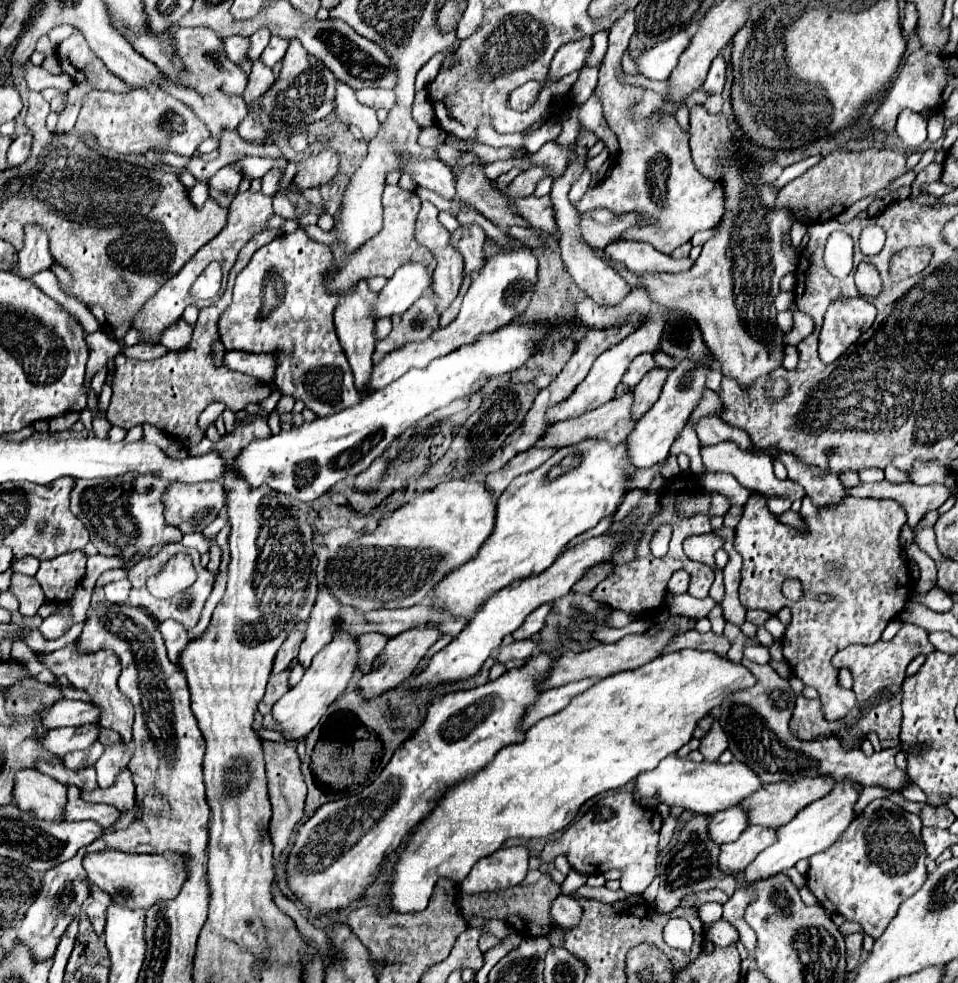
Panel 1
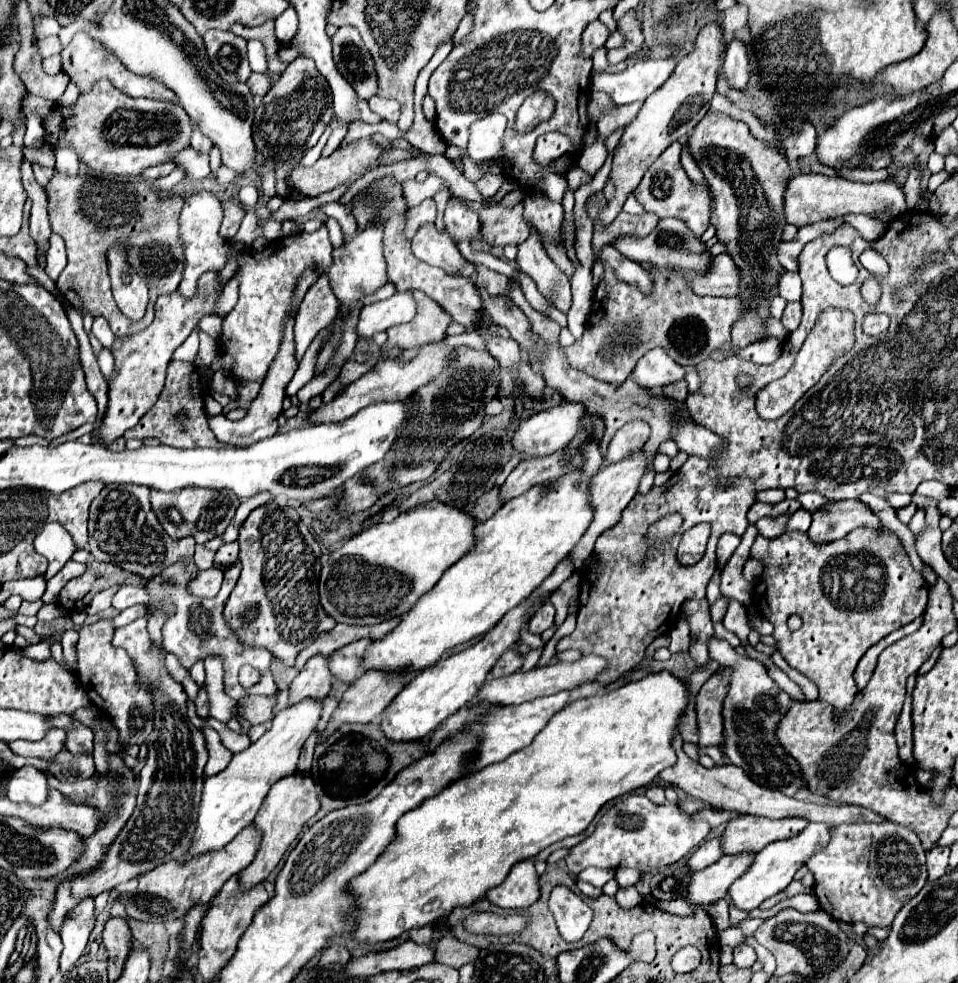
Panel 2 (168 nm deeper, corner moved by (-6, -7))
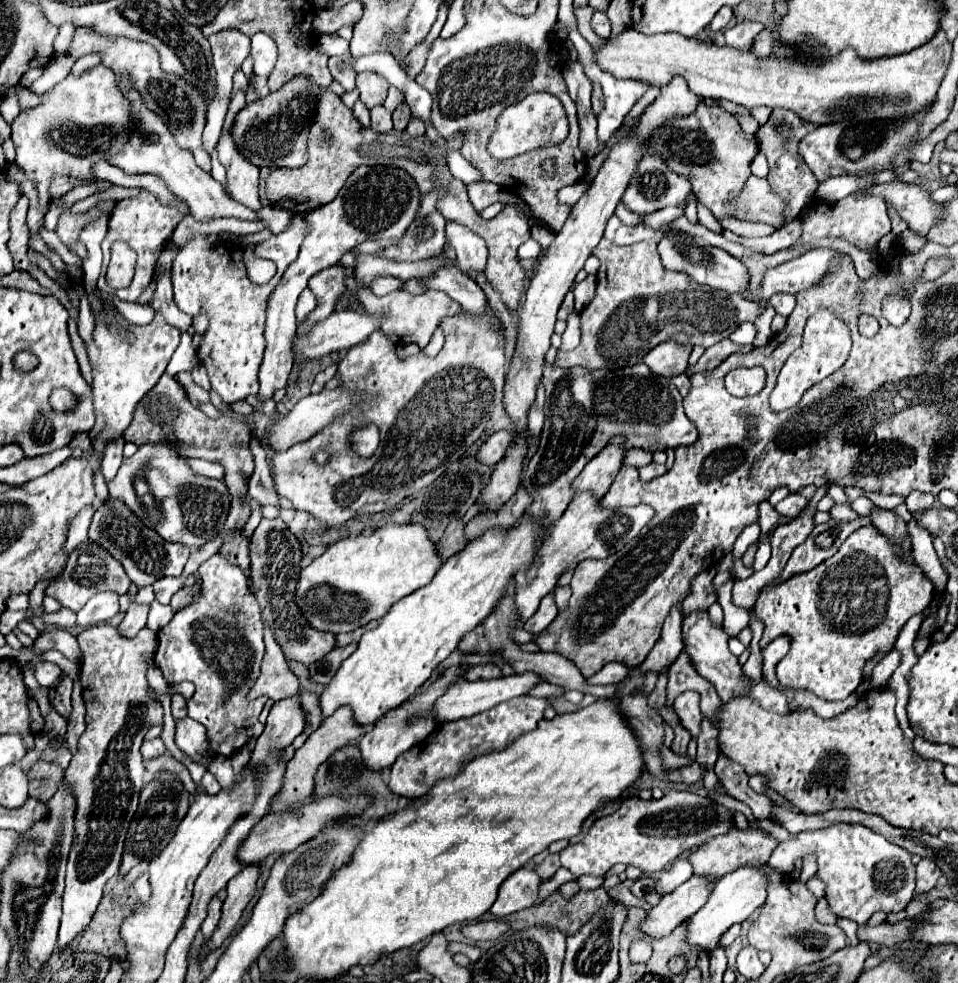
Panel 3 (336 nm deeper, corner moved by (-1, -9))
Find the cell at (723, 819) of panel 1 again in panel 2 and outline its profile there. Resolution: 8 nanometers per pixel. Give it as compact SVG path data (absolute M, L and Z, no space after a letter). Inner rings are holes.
M712 837L708 841L704 841L688 859L688 867L692 871L700 871L712 863L716 863L720 857L724 855L722 847L720 847L720 837Z

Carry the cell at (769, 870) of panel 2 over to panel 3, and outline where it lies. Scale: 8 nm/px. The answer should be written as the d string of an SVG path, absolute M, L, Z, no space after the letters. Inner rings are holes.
M747 865L739 867L733 873L723 875L711 889L711 897L707 903L687 921L687 945L713 951L721 939L721 935L735 923L743 923L755 909L759 909L765 903L767 897L767 879L761 873L763 865Z

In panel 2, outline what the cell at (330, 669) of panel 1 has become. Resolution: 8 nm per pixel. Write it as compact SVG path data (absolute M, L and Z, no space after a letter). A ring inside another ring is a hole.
M304 699L296 705L282 709L274 717L270 731L266 731L248 749L234 755L224 771L214 777L206 777L198 813L198 829L194 835L192 849L184 855L184 859L190 859L192 855L200 855L204 851L222 849L254 821L256 811L262 799L268 795L270 787L276 781L284 779L284 775L292 775L292 771L296 771L300 749L304 741L316 731L316 725L322 717L322 707L324 699Z

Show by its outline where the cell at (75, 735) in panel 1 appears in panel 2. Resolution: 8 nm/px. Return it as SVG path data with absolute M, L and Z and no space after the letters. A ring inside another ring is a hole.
M54 729L54 731L48 731L48 735L36 743L28 743L28 741L10 743L10 749L22 757L38 757L44 761L54 761L54 757L60 751L64 751L64 745L66 745L66 731Z

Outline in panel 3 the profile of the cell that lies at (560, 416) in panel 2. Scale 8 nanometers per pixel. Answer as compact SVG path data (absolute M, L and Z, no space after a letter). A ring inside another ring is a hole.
M497 431L489 435L489 439L481 445L477 459L483 465L495 465L505 457L505 451L511 447L511 433L509 431Z

